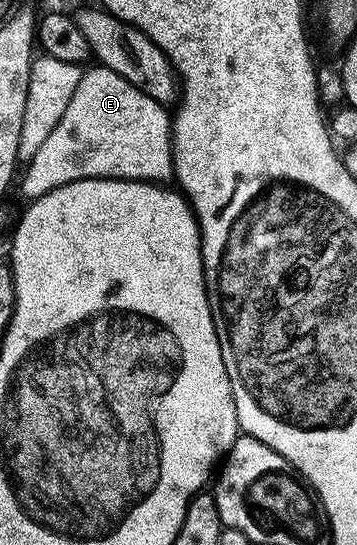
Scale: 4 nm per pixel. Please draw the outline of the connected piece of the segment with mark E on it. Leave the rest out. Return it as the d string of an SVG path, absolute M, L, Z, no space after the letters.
M89 67L83 73L81 85L62 122L27 165L24 192L29 201L35 202L48 192L79 180L142 180L146 184L164 186L169 183L168 179L171 181L175 177L176 160L172 157L174 120L169 109L142 94L142 90L130 86L126 78L114 74L109 68L95 67Z

